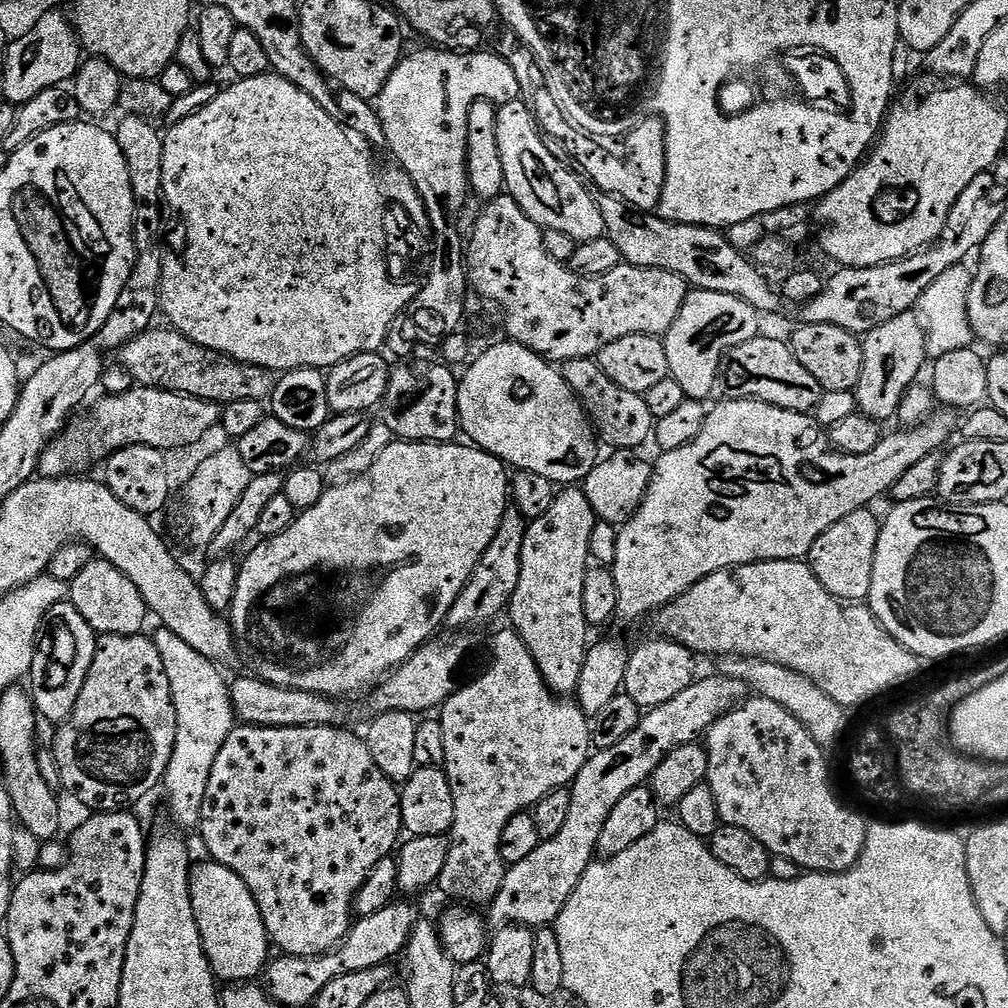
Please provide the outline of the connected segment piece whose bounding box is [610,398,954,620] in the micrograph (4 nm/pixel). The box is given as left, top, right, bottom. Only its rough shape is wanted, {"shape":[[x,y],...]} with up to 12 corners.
{"shape":[[725,399],[663,453],[610,565],[640,620],[702,578],[804,560],[954,432],[870,454]]}

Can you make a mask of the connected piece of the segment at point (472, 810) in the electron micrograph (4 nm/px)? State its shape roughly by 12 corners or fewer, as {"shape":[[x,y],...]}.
{"shape":[[505,626],[438,719],[454,822],[438,888],[488,906],[502,830],[594,752]]}

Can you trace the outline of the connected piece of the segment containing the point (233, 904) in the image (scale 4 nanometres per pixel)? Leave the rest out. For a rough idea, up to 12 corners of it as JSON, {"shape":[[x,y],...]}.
{"shape":[[192,869],[190,902],[220,982],[270,960],[258,902],[234,870]]}

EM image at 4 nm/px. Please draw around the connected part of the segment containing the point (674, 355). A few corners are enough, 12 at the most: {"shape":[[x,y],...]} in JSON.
{"shape":[[689,291],[662,337],[687,399],[718,388],[725,352],[761,335],[754,306]]}

